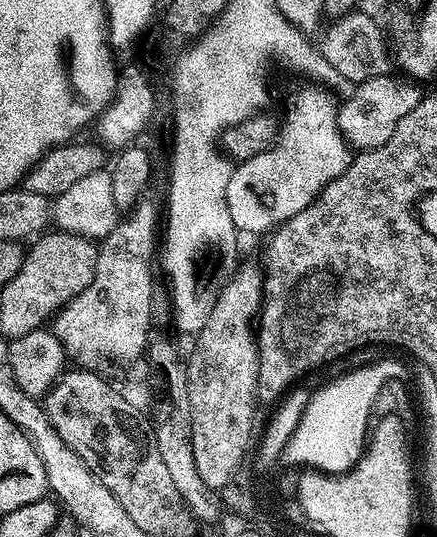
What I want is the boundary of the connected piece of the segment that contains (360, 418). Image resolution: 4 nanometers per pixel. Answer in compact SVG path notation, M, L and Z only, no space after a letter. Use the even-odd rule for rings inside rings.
M377 361L374 365L365 363L312 394L295 433L281 455L280 464L287 467L291 461L309 461L328 469L349 472L365 451L371 432L369 416L373 413L377 396L386 388L386 377L401 377L405 368L402 362L397 361Z

